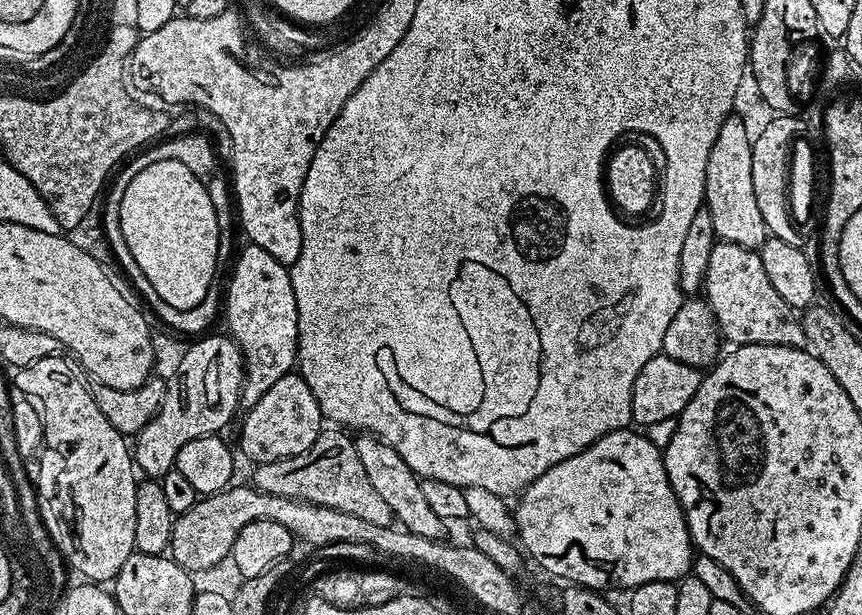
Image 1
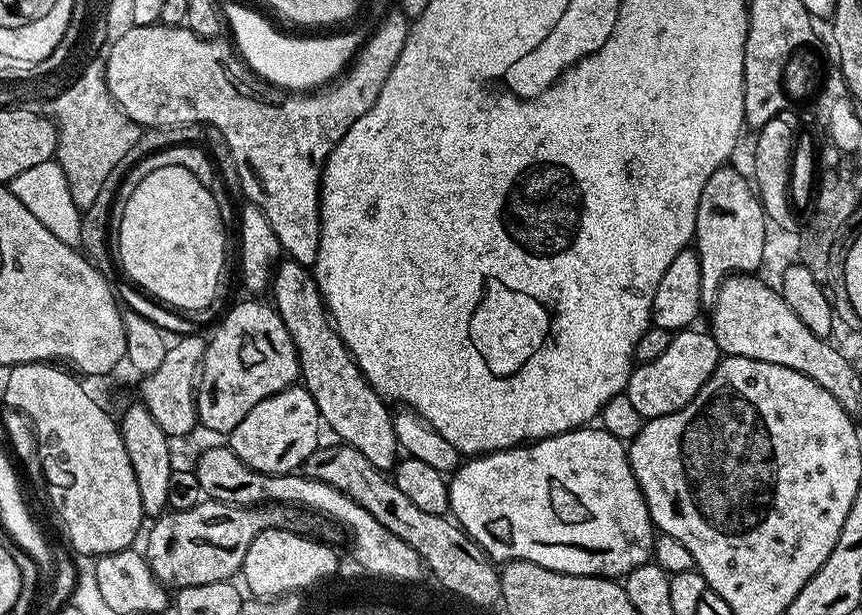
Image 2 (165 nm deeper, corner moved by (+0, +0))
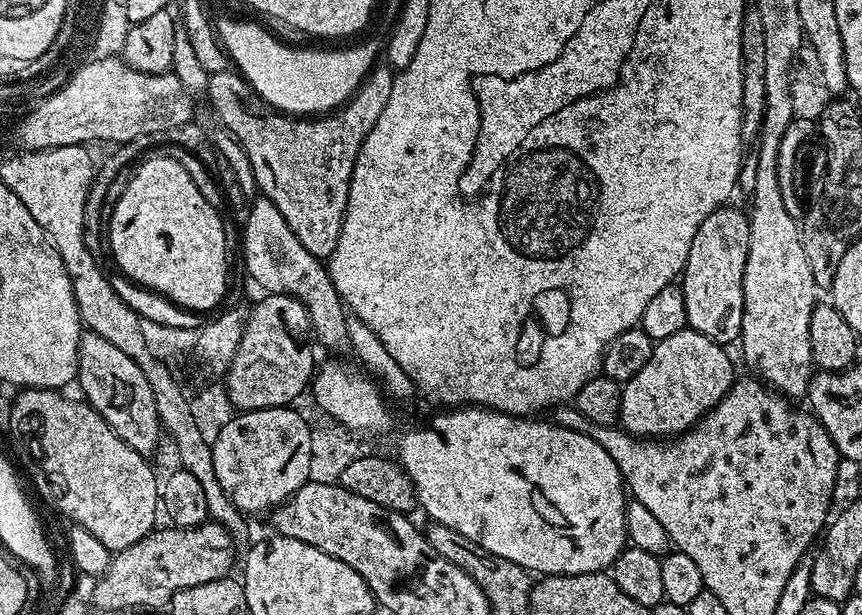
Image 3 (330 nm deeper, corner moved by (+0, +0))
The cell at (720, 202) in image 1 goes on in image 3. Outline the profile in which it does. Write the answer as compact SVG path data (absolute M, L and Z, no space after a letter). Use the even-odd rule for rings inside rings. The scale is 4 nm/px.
M732 207L715 208L702 226L698 226L698 234L694 234L690 242L690 254L682 273L687 327L725 346L731 345L731 340L736 342L741 339L743 272L750 246L749 217Z

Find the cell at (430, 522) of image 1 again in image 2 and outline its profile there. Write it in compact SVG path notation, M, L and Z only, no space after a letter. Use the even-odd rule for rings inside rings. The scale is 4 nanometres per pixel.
M281 259L271 274L271 292L271 303L286 330L290 330L290 338L296 347L302 386L310 398L314 398L321 421L337 434L339 441L364 454L376 469L391 473L402 452L396 441L393 413L388 413L389 405L384 397L368 385L355 358L336 333L336 325L324 305L315 275L303 264Z

